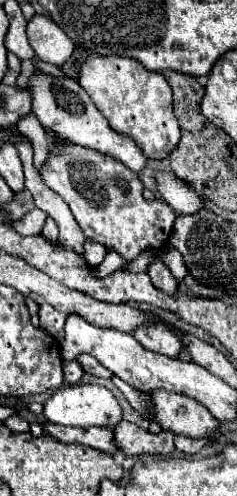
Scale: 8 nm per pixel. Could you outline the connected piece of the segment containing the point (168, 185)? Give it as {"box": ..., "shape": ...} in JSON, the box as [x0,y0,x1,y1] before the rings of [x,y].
{"box":[154,172,204,214],"shape":[[[156,172],[154,180],[162,200],[178,214],[198,214],[198,210],[204,208],[204,198],[172,172]]]}

